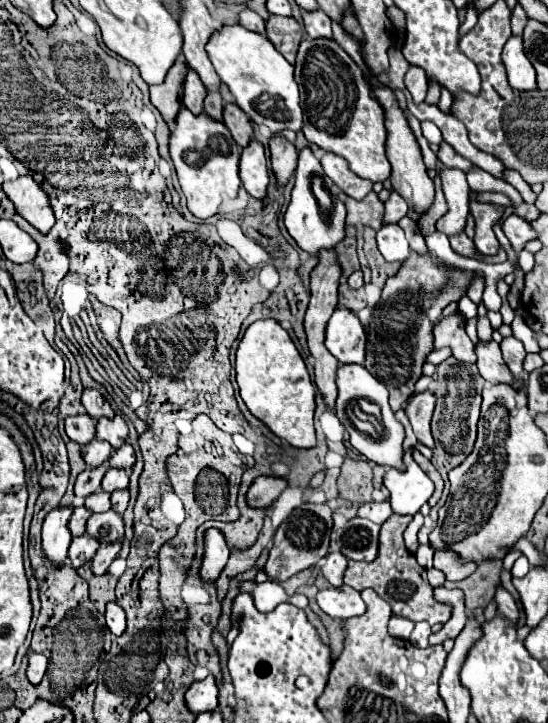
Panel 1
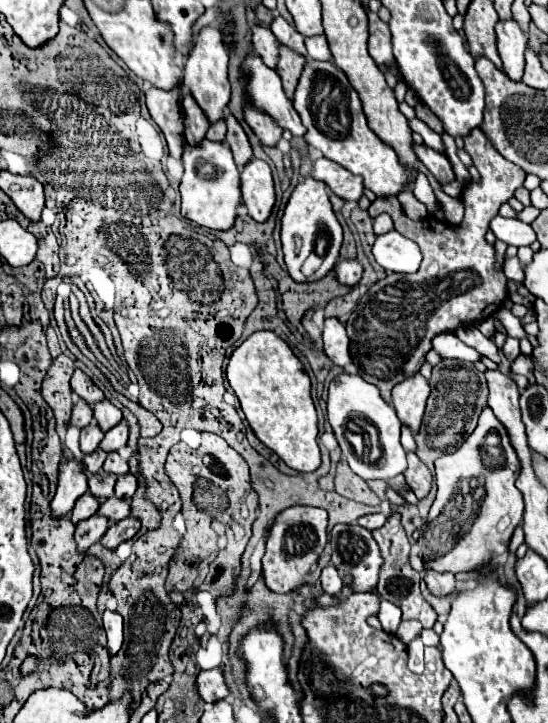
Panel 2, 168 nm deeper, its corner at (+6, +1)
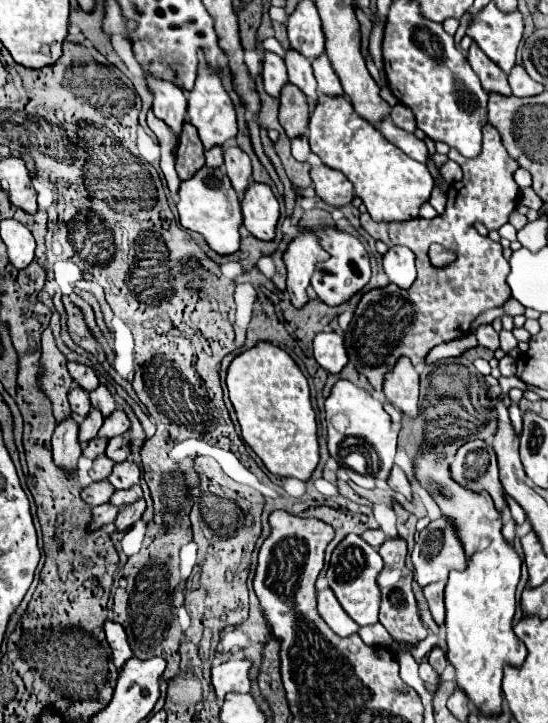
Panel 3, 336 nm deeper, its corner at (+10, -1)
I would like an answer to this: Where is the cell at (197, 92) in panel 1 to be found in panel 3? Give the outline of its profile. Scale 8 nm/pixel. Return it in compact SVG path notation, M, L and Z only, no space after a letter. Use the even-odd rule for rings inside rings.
M185 122L181 140L177 146L177 156L175 156L175 170L179 180L189 180L203 168L203 164L205 164L203 144L197 136L197 130Z

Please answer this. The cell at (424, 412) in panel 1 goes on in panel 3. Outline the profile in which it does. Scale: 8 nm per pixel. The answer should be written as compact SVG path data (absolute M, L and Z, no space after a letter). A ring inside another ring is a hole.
M409 358L397 360L397 366L389 374L385 374L383 382L383 394L387 402L391 402L395 408L399 408L403 414L415 418L419 408L419 374L413 368Z

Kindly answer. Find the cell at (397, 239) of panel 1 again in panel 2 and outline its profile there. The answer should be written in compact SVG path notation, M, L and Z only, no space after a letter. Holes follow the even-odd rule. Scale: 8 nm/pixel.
M397 230L377 236L373 244L373 256L387 272L409 274L417 272L421 264L419 246L413 240L401 236Z

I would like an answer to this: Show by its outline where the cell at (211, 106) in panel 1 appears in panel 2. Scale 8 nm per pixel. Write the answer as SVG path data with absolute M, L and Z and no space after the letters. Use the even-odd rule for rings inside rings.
M221 118L221 122L213 122L207 130L207 138L209 140L223 140L225 138L225 118Z

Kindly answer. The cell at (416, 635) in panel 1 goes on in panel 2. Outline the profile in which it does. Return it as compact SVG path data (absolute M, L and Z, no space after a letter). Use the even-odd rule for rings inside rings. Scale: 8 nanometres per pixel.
M421 636L413 638L407 646L407 652L409 652L409 670L411 672L423 672L423 642L421 642Z

